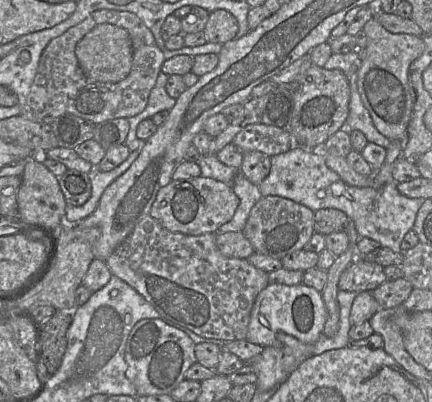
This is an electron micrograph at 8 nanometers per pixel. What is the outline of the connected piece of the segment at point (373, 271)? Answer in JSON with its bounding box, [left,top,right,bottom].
[339,256,387,292]

